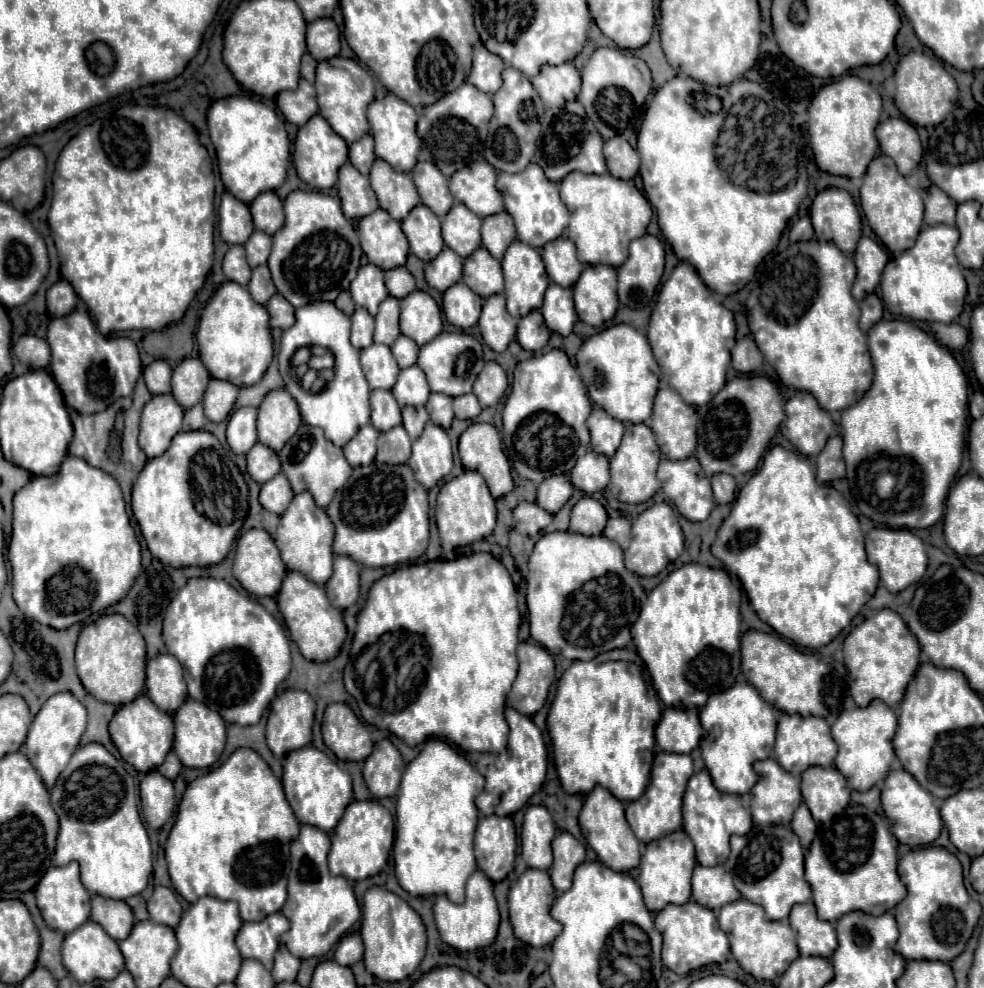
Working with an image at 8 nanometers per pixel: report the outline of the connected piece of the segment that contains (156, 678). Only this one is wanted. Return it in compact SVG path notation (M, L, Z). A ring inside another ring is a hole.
M158 654L148 662L146 694L166 714L174 714L188 698L184 668L172 654Z

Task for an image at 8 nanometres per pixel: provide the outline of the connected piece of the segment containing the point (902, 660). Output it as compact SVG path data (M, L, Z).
M884 608L848 634L844 640L844 662L850 672L850 694L858 706L864 708L872 700L896 706L920 666L920 644L904 620L894 610Z

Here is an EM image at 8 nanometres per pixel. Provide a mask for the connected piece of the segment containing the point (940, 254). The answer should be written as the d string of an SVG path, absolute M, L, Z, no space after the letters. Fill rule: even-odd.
M924 226L914 248L902 252L900 256L888 262L882 276L882 300L890 312L912 318L912 320L928 320L928 322L954 322L966 298L966 280L962 274L962 266L956 260L954 248L960 240L960 232L956 226Z

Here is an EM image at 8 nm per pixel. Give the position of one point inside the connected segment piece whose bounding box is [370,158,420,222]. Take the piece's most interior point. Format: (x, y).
(396, 192)

